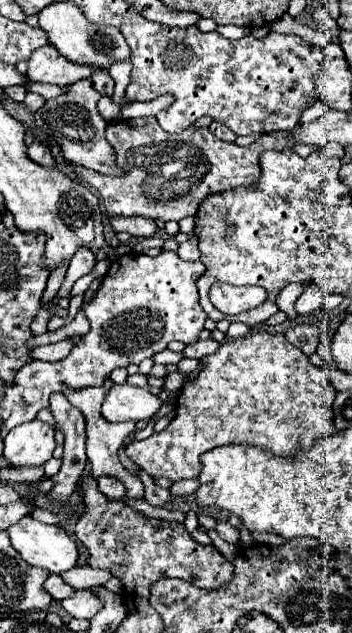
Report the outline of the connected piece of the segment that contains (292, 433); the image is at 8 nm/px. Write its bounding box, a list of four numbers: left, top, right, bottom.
[126,333,336,481]

